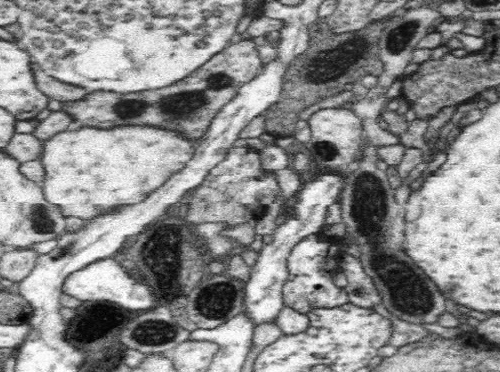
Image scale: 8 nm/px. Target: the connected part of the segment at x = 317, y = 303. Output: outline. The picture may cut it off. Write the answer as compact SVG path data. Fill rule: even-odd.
M312 234L291 249L287 259L289 274L282 288L283 303L306 315L321 309L339 308L348 303L346 292L332 280L337 269L334 256L340 252L339 246L337 240Z

